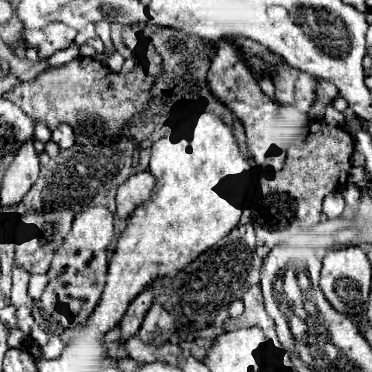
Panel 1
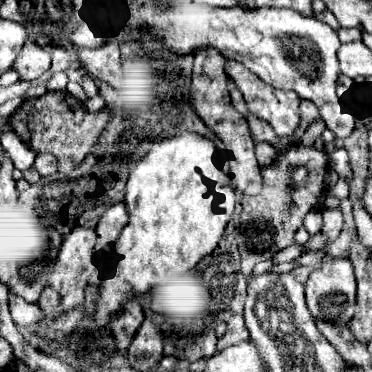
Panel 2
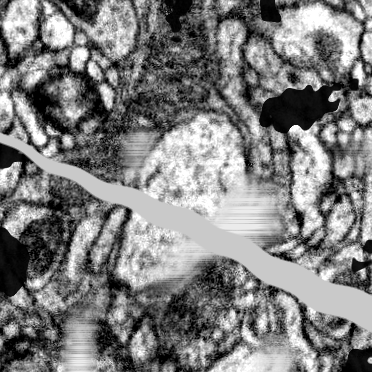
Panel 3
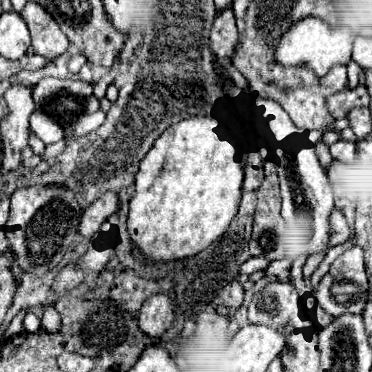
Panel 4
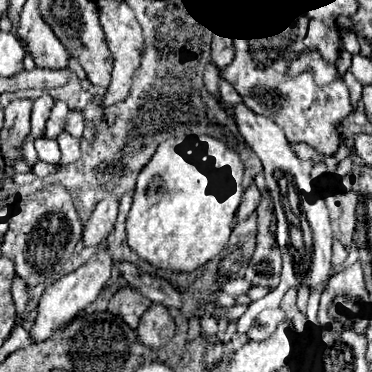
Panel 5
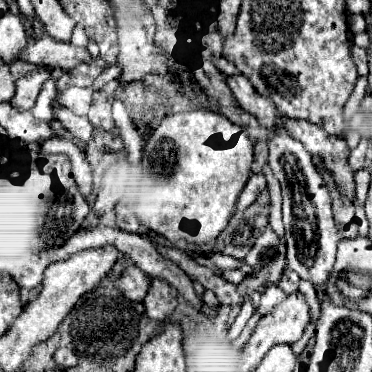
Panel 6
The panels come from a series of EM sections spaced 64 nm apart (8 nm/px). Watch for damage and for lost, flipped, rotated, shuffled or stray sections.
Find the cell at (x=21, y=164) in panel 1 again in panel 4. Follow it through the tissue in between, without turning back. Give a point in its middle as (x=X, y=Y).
(x=16, y=130)

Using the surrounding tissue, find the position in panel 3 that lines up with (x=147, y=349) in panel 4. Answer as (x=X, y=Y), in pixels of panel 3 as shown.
(x=138, y=368)

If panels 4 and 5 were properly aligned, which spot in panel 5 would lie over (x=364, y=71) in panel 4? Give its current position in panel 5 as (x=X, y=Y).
(x=362, y=94)

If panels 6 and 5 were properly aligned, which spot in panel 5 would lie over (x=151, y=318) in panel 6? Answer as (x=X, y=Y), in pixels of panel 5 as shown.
(x=147, y=339)

